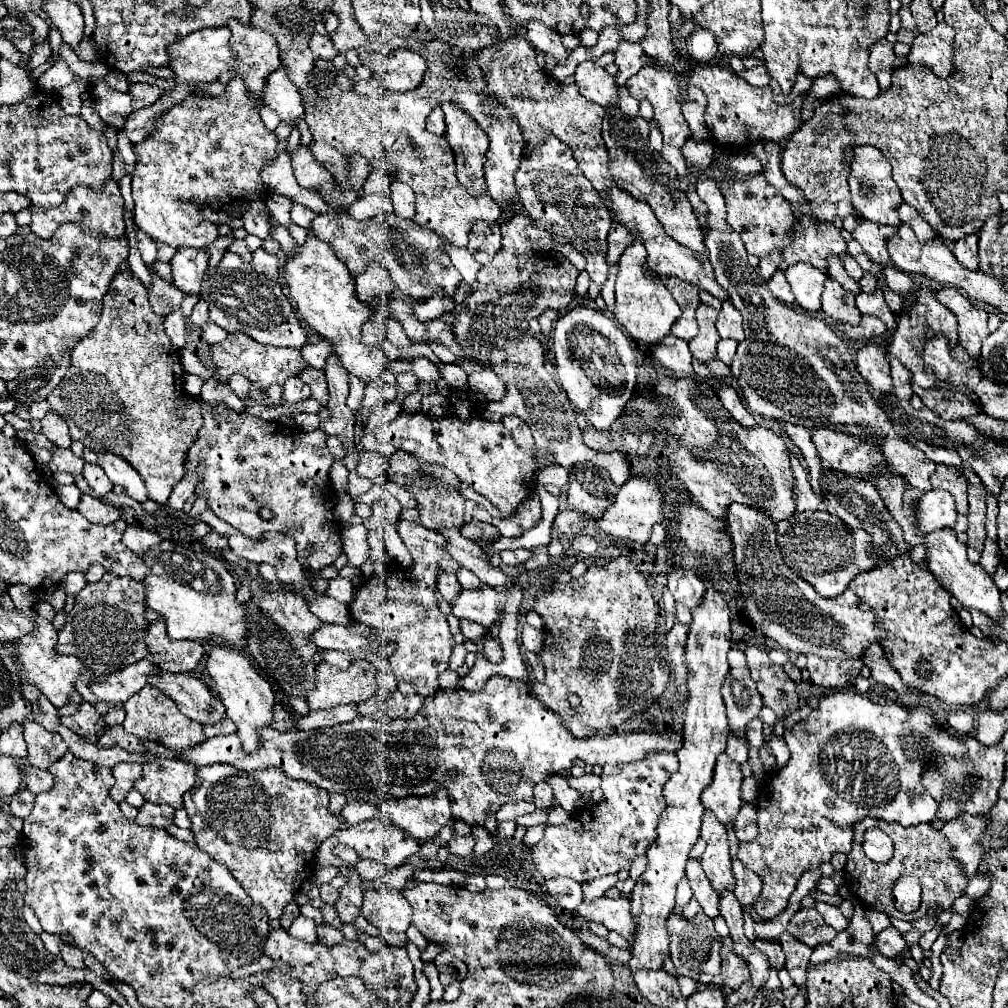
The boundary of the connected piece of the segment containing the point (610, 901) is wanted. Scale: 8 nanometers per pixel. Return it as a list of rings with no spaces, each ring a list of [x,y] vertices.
[[[602,896],[590,902],[582,902],[574,912],[588,922],[604,924],[608,930],[614,930],[624,938],[632,940],[634,922],[630,914],[630,900]]]

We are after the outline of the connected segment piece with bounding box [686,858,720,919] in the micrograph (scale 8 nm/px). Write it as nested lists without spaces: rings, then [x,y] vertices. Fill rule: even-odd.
[[[690,858],[688,864],[686,864],[686,876],[690,880],[690,886],[694,890],[694,898],[700,902],[702,910],[710,916],[711,919],[714,916],[719,916],[720,912],[718,909],[718,894],[714,892],[710,880],[706,878],[702,866],[700,866],[700,860],[694,860]]]

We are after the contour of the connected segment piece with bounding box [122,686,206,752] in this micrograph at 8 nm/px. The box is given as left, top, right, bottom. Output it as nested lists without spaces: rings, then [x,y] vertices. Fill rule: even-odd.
[[[144,686],[140,692],[136,692],[136,696],[128,698],[124,702],[124,730],[138,736],[140,740],[154,740],[158,744],[164,744],[166,748],[172,750],[180,750],[180,748],[188,748],[192,744],[200,744],[204,742],[204,734],[202,734],[202,726],[196,724],[194,720],[188,720],[178,708],[176,704],[158,688],[154,686]]]

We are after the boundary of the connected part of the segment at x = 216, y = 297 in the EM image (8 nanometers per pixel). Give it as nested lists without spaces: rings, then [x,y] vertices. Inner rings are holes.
[[[226,252],[218,266],[206,270],[200,295],[209,304],[212,321],[228,332],[244,332],[260,344],[282,348],[300,348],[308,342],[308,334],[300,326],[290,300],[282,292],[282,286],[276,280],[258,274],[238,254]]]

